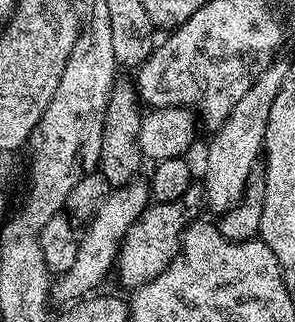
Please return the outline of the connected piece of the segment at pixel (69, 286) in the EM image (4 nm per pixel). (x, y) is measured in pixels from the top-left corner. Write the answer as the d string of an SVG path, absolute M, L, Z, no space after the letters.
M133 180L126 188L113 189L102 200L96 213L92 215L86 228L88 231L82 234L82 241L78 248L78 260L74 260L74 268L70 268L67 274L59 275L51 287L50 294L60 304L72 304L85 296L91 295L92 290L107 274L113 273L116 256L120 253L120 246L128 234L128 230L135 224L143 210L150 205L148 183L144 180Z

